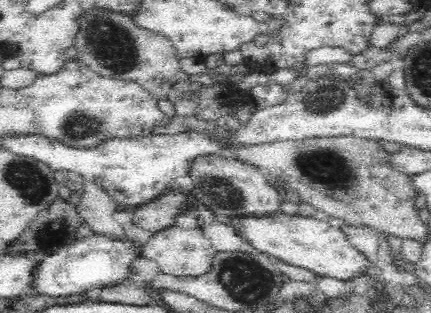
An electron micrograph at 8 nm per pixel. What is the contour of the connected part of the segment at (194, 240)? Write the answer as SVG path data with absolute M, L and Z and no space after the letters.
M168 227L152 233L142 246L141 258L153 260L164 274L175 277L199 277L210 272L214 256L218 254L213 248L211 240L208 240L204 236L203 230L199 228Z

